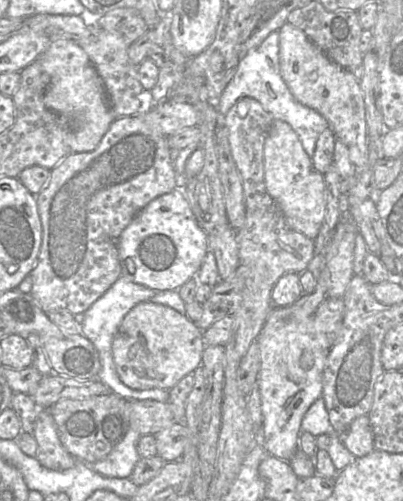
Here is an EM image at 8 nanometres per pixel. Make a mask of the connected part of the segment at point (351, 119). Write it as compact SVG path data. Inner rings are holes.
M288 22L279 29L279 65L281 77L293 97L326 119L336 138L348 148L349 159L356 169L368 167L368 133L359 81L330 60L302 30Z

